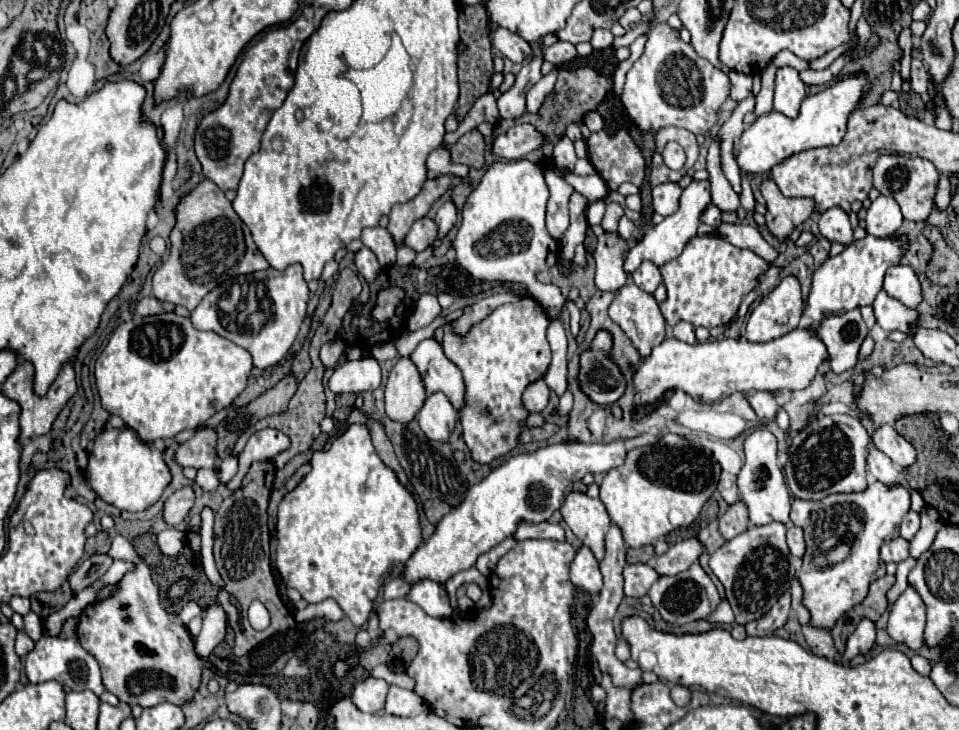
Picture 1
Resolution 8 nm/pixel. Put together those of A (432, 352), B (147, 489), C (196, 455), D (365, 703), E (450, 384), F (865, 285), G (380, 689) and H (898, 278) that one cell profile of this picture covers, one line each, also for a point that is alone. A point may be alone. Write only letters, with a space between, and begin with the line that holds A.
A E
B
C
D G
F
H

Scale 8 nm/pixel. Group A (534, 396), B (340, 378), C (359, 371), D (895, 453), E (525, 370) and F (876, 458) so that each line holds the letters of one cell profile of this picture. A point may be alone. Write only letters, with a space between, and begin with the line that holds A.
A
B C
D
E
F

